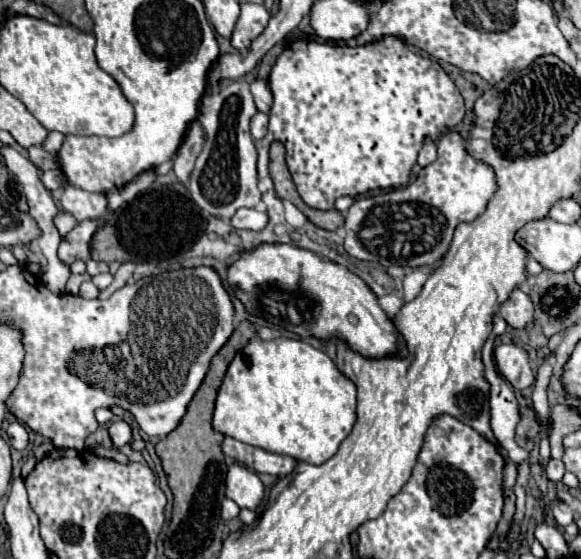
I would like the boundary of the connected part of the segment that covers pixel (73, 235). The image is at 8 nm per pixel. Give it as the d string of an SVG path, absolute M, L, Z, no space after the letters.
M80 222L68 236L66 240L62 240L60 248L58 248L58 256L64 264L72 264L76 258L88 260L90 258L90 240L96 232L96 228L102 226L102 222Z

